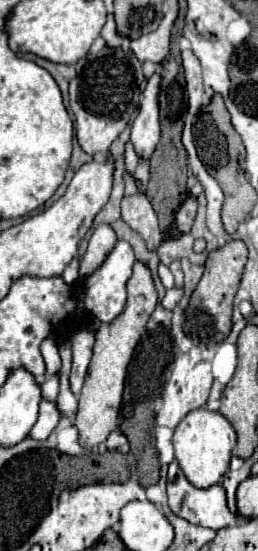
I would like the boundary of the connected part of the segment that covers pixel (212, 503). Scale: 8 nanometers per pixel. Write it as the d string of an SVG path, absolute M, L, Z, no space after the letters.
M177 461L169 465L167 495L171 511L193 525L221 529L237 523L237 515L227 507L225 489L221 485L213 485L207 491L193 487L179 469Z

